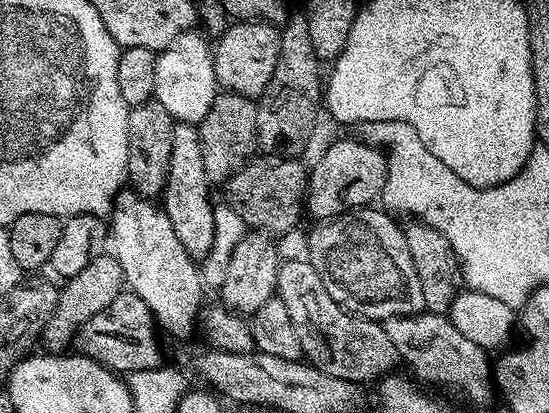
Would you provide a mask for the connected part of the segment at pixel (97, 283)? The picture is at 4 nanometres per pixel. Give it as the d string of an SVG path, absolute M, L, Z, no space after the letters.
M95 255L88 263L88 267L84 267L84 271L80 271L80 275L69 278L59 288L58 302L52 311L52 315L44 323L40 334L40 343L47 354L58 355L66 349L70 344L75 344L76 338L81 334L82 326L88 323L88 319L92 319L92 315L96 315L100 311L104 311L104 307L108 307L108 303L112 303L112 299L116 299L124 291L124 278L120 263L113 255Z

